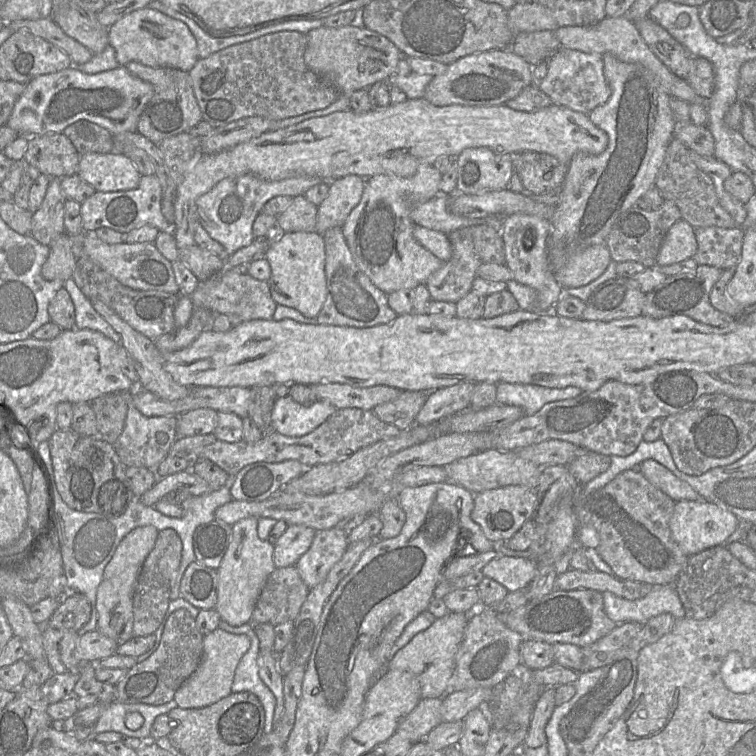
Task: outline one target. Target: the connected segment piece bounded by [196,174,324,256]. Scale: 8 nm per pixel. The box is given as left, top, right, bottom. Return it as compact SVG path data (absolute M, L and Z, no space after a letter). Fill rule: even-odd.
M253 174L228 177L196 201L197 218L209 235L227 251L228 256L254 241L253 223L264 205L277 196L302 196L311 187L324 182L314 176L297 176L279 181L269 181Z

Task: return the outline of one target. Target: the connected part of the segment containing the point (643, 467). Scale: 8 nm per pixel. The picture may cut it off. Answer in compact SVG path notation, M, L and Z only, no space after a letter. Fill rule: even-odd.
M653 459L643 461L637 470L653 486L660 489L675 502L702 500L702 497L688 483L680 480L670 470Z

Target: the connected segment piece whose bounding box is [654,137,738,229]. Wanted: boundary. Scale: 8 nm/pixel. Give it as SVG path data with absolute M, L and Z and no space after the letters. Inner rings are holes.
M674 137L667 149L664 161L658 171L655 187L665 201L673 202L681 212L682 219L693 228L718 227L733 229L738 227L731 215L721 206L712 179L690 158L688 149Z

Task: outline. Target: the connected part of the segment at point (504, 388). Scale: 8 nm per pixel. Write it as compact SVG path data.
M499 383L496 403L520 407L529 416L538 412L545 404L572 399L582 392L578 387L549 388L532 384Z

